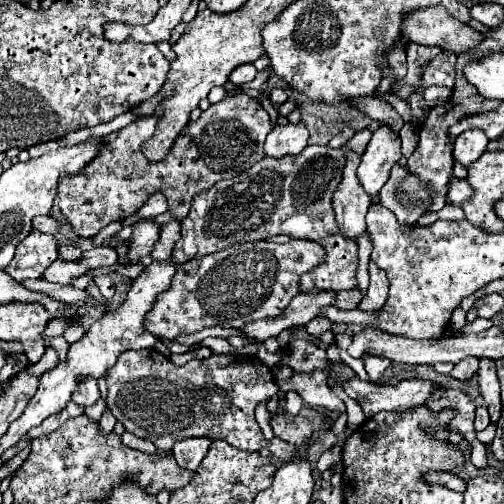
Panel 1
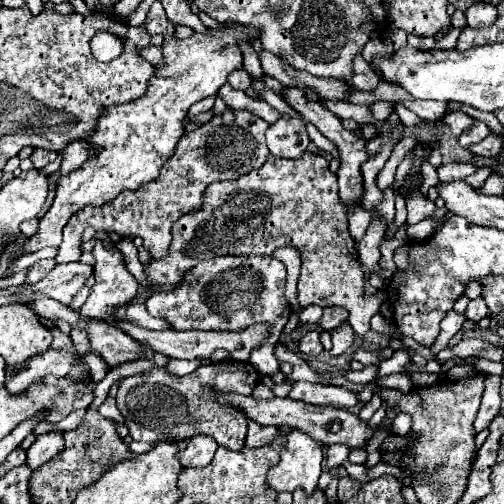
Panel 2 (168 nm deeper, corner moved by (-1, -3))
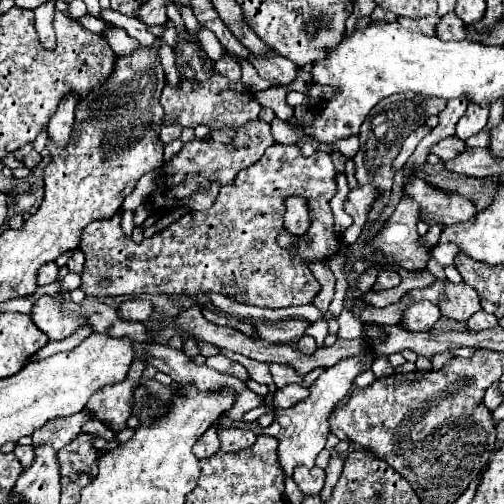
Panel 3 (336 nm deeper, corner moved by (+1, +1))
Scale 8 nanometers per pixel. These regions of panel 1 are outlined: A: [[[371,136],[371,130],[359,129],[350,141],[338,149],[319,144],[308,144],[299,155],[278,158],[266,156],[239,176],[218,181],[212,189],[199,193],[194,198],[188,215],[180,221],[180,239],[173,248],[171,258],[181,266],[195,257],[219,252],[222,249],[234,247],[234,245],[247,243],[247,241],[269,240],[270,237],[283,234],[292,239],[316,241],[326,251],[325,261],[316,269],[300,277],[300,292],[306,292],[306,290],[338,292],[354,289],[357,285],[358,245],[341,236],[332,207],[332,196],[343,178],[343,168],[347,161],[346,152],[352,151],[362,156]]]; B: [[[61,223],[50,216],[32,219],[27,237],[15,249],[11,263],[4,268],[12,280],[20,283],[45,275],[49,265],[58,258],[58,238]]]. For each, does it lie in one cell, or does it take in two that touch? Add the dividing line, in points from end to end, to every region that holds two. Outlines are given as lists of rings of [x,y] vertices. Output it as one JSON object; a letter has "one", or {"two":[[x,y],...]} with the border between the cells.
{"A":"one","B":{"two":[[31,227],[44,232],[56,237]]}}

